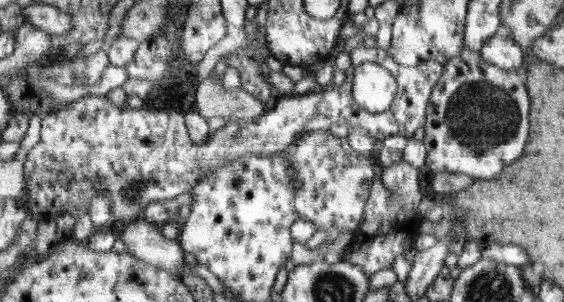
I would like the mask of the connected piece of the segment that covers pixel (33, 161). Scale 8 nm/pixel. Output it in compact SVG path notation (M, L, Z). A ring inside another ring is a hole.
M357 47L353 51L353 67L351 66L345 72L346 78L340 86L323 88L321 93L292 95L287 99L281 99L275 103L271 113L269 109L265 110L263 117L257 117L257 121L253 123L247 123L247 121L237 123L235 119L225 119L226 125L220 130L213 131L204 144L195 143L191 139L186 117L183 117L179 110L145 111L145 107L144 109L132 109L126 104L111 105L106 96L85 94L77 101L57 109L55 113L42 119L40 141L29 150L24 163L26 190L17 200L20 205L26 207L28 216L43 222L51 221L65 213L72 215L75 219L83 217L85 213L89 213L88 207L96 195L110 195L114 219L113 229L116 230L118 225L142 218L143 211L149 204L160 200L170 200L190 192L200 183L203 176L215 172L227 162L236 160L247 152L272 154L289 148L298 135L306 132L361 127L367 129L367 132L380 142L397 135L411 138L417 133L417 129L426 128L426 116L431 96L444 69L444 64L437 61L423 62L418 66L406 66L395 61L385 49L367 49L365 53L365 47ZM361 63L381 64L396 78L398 88L393 105L381 114L369 113L351 98L353 71Z

